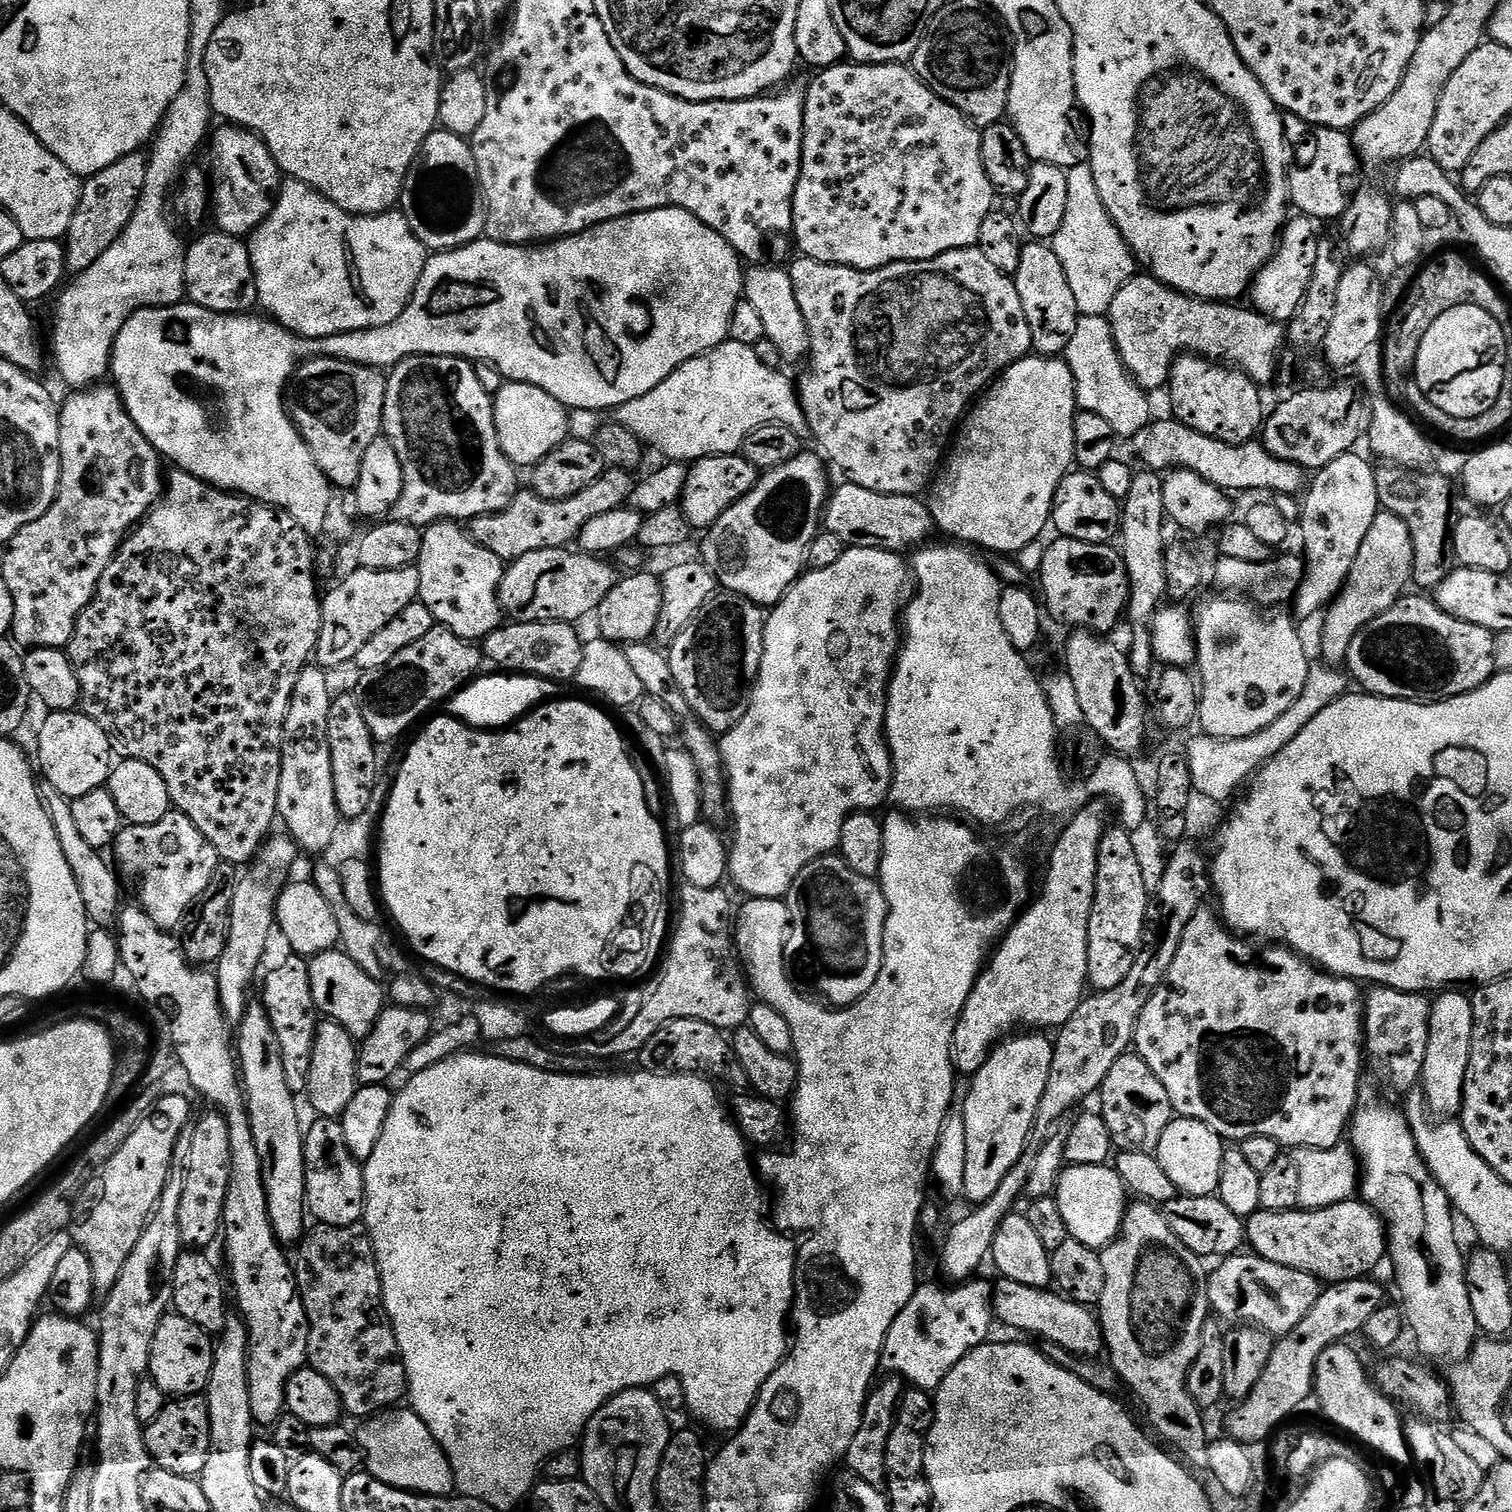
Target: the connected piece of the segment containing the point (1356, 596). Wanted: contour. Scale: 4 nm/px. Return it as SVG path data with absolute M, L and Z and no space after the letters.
M1381 511L1374 518L1366 539L1354 558L1354 566L1339 596L1323 613L1324 625L1320 628L1319 659L1327 665L1340 666L1347 661L1350 642L1366 625L1374 622L1378 614L1386 614L1409 591L1414 566L1414 542L1410 530L1398 514Z

